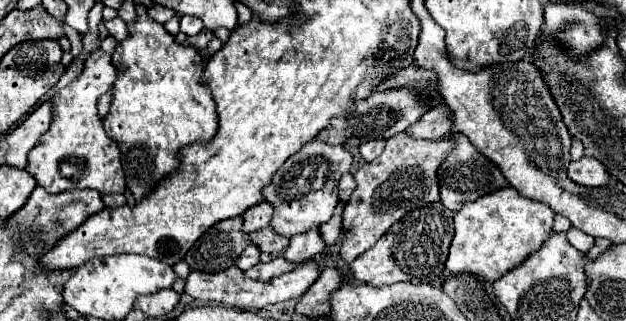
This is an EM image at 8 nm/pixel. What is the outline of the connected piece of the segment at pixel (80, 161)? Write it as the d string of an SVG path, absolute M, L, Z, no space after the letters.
M103 50L93 52L85 62L83 72L71 84L51 96L51 126L29 152L25 168L35 178L37 186L45 188L49 194L83 188L91 188L101 194L115 194L125 190L125 174L121 168L117 142L107 136L107 132L103 130L103 122L97 116L99 96L105 94L117 78L117 72L113 72L113 64L107 62L111 62L109 54L105 54Z

